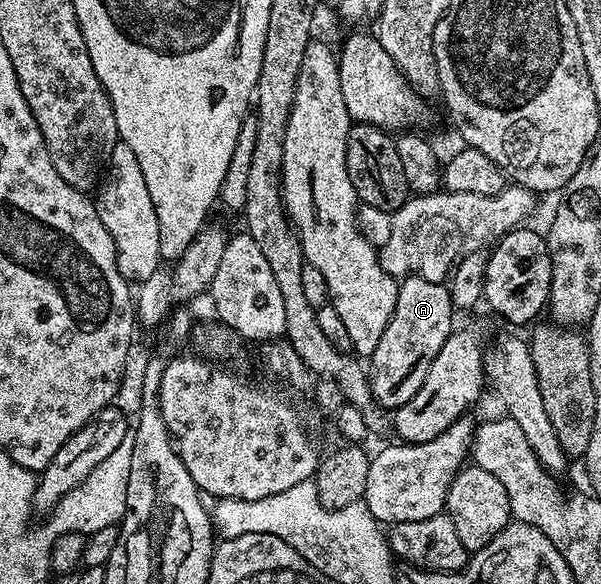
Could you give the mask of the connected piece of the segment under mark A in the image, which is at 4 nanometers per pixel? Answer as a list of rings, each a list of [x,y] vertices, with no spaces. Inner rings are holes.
[[[424,276],[401,279],[392,320],[388,320],[388,328],[384,328],[384,336],[380,336],[380,344],[376,344],[376,352],[368,358],[372,396],[387,412],[408,404],[408,400],[420,392],[420,384],[424,384],[424,376],[428,376],[428,368],[432,368],[436,352],[444,348],[444,340],[448,340],[455,329],[454,317],[456,311],[450,292],[443,283],[433,282]]]

